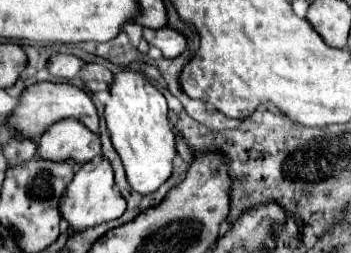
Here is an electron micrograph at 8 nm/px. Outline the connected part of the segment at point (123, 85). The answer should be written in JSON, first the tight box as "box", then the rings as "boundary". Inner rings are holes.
{"box":[104,73,176,195],"boundary":[[[116,73],[104,117],[112,145],[124,163],[128,185],[140,195],[154,193],[172,175],[176,157],[176,135],[172,131],[172,123],[168,121],[164,95],[140,73]]]}

